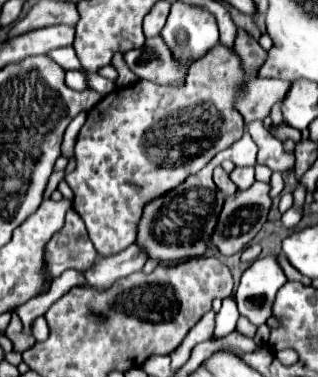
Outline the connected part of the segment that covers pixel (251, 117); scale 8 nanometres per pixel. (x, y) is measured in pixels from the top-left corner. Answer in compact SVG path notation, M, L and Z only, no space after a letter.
M250 77L250 83L246 83L246 93L242 99L238 99L238 111L242 111L244 121L262 121L270 107L276 101L282 101L290 83L280 79L262 79L262 77Z

